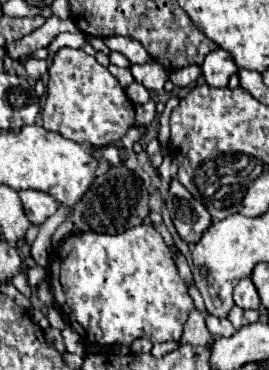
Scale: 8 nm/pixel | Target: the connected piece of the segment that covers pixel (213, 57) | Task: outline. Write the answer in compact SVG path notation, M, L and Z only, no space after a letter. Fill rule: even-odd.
M217 48L217 50L209 52L205 56L205 62L203 62L201 70L203 70L203 76L205 76L207 84L215 86L215 88L225 88L229 78L239 72L233 56L223 48Z

